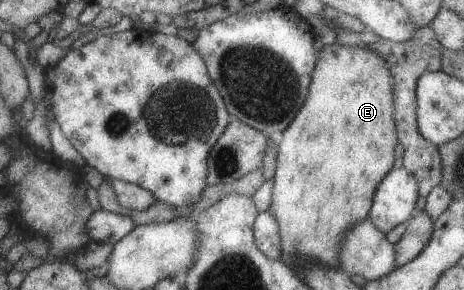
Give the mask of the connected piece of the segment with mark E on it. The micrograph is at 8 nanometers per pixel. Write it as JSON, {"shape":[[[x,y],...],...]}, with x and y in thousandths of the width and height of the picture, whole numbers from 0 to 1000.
{"shape":[[[718,141],[718,145],[716,145],[716,148],[713,148],[713,152],[709,152],[709,155],[696,155],[696,159],[694,159],[694,169],[692,169],[692,172],[690,172],[690,179],[688,179],[688,183],[683,183],[683,193],[685,193],[685,197],[683,197],[683,207],[681,207],[681,217],[679,217],[679,228],[677,228],[677,238],[675,238],[675,248],[672,248],[672,252],[670,252],[670,262],[668,262],[668,286],[666,286],[666,297],[664,297],[664,303],[666,303],[666,324],[662,324],[662,331],[659,331],[659,334],[657,334],[657,345],[655,345],[655,348],[653,348],[653,359],[651,359],[651,369],[649,369],[649,372],[647,372],[647,376],[644,376],[644,379],[642,379],[642,383],[640,383],[640,393],[638,393],[638,397],[636,397],[636,400],[634,400],[634,403],[631,403],[631,414],[629,414],[629,417],[627,417],[627,421],[625,421],[625,424],[623,424],[623,428],[621,428],[621,431],[619,431],[619,441],[614,441],[614,448],[612,448],[612,452],[610,452],[610,455],[608,455],[608,476],[606,476],[606,486],[603,486],[603,490],[601,490],[601,497],[595,497],[595,500],[597,500],[597,534],[595,534],[595,576],[593,576],[593,590],[591,590],[591,603],[588,603],[588,610],[586,610],[586,614],[588,614],[588,645],[586,645],[586,672],[584,672],[584,700],[582,700],[582,714],[580,714],[580,734],[584,734],[584,738],[586,738],[586,741],[588,741],[588,752],[591,752],[591,755],[593,755],[593,759],[595,759],[595,769],[597,769],[597,779],[599,779],[599,803],[601,803],[601,814],[603,814],[603,859],[606,859],[606,869],[608,869],[608,872],[606,872],[606,883],[603,883],[603,890],[601,890],[601,897],[606,897],[606,900],[610,900],[610,903],[612,903],[612,907],[614,907],[614,910],[616,910],[616,914],[619,914],[619,917],[621,917],[621,921],[623,921],[623,924],[625,924],[625,928],[627,928],[627,931],[631,931],[631,938],[634,938],[634,928],[631,928],[631,924],[629,924],[629,910],[631,910],[631,907],[634,907],[634,903],[636,903],[636,900],[638,900],[638,897],[640,897],[640,893],[647,893],[647,890],[649,890],[649,886],[653,886],[653,890],[655,890],[655,893],[670,893],[670,897],[672,897],[672,900],[683,900],[683,903],[685,903],[685,907],[696,907],[696,910],[698,910],[698,914],[705,914],[705,917],[711,917],[711,921],[726,921],[726,924],[728,924],[728,928],[735,928],[735,921],[731,921],[731,917],[728,917],[728,903],[726,903],[726,872],[728,872],[728,848],[731,848],[731,845],[733,845],[733,821],[735,821],[735,817],[737,817],[737,814],[739,814],[739,810],[741,810],[741,800],[744,800],[744,797],[750,797],[750,793],[752,793],[752,790],[754,790],[754,786],[756,786],[756,783],[759,783],[759,779],[761,779],[761,776],[763,776],[763,772],[765,772],[765,769],[767,769],[767,766],[769,766],[769,762],[772,762],[772,759],[782,759],[782,755],[784,755],[784,752],[787,752],[787,748],[791,748],[791,745],[793,745],[793,731],[795,731],[795,721],[797,721],[797,717],[800,717],[800,707],[802,707],[802,676],[804,676],[804,666],[806,666],[806,662],[808,662],[808,652],[810,652],[810,641],[813,641],[813,638],[815,638],[815,634],[817,634],[817,628],[821,628],[821,617],[823,617],[823,614],[825,614],[825,610],[828,610],[828,607],[830,607],[830,603],[832,603],[832,597],[836,597],[836,593],[838,593],[838,590],[841,590],[841,586],[843,586],[843,569],[845,569],[845,566],[847,566],[847,552],[849,552],[849,545],[847,545],[847,510],[851,510],[851,497],[856,497],[856,493],[858,493],[858,476],[856,476],[856,466],[853,466],[853,434],[851,434],[851,431],[849,431],[849,400],[847,400],[847,390],[849,390],[849,366],[847,366],[847,286],[849,286],[849,283],[847,283],[847,266],[845,266],[845,255],[843,255],[843,252],[841,252],[841,241],[838,241],[838,238],[836,238],[836,221],[834,221],[834,217],[832,217],[832,207],[830,207],[830,203],[828,203],[828,200],[825,200],[825,197],[823,197],[823,193],[821,193],[821,190],[819,190],[819,186],[817,186],[817,183],[815,183],[815,179],[808,179],[808,176],[806,176],[806,172],[804,172],[804,169],[797,169],[797,166],[795,166],[795,162],[789,162],[789,155],[741,155],[741,152],[735,152],[735,148],[733,148],[733,145],[731,145],[731,141]]]}

